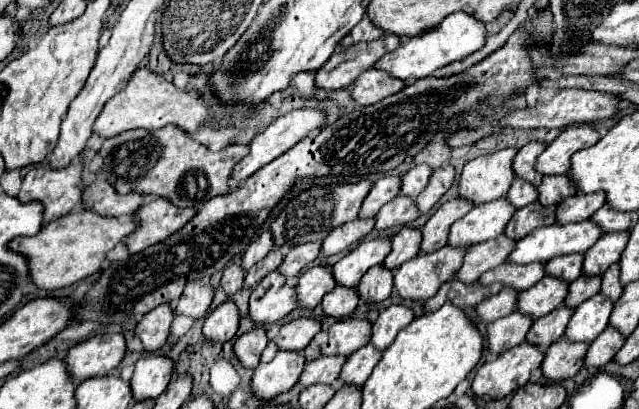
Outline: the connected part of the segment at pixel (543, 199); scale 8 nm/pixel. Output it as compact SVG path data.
M547 175L537 187L537 201L543 207L555 205L561 199L567 199L569 195L575 195L575 189L569 185L565 175L551 175L551 177Z

